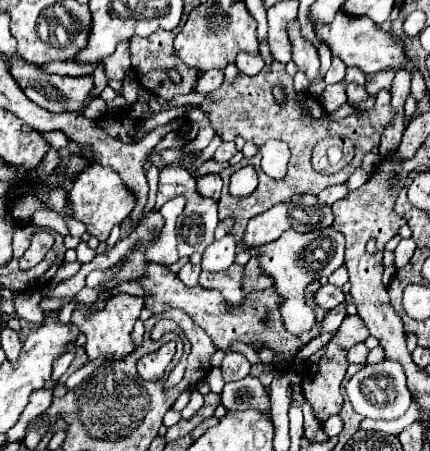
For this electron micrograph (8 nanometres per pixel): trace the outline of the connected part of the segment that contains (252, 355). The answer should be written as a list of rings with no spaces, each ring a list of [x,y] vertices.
[[[243,342],[233,343],[231,350],[242,353],[252,365],[259,361],[258,352]]]

